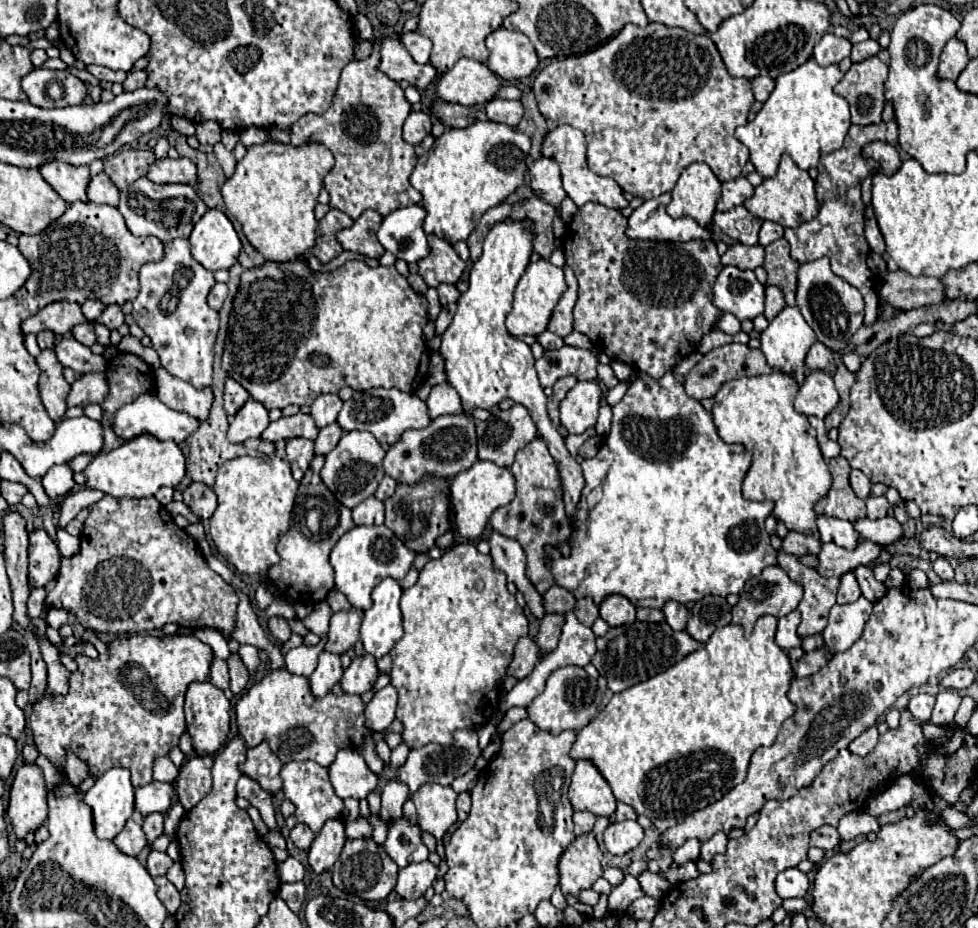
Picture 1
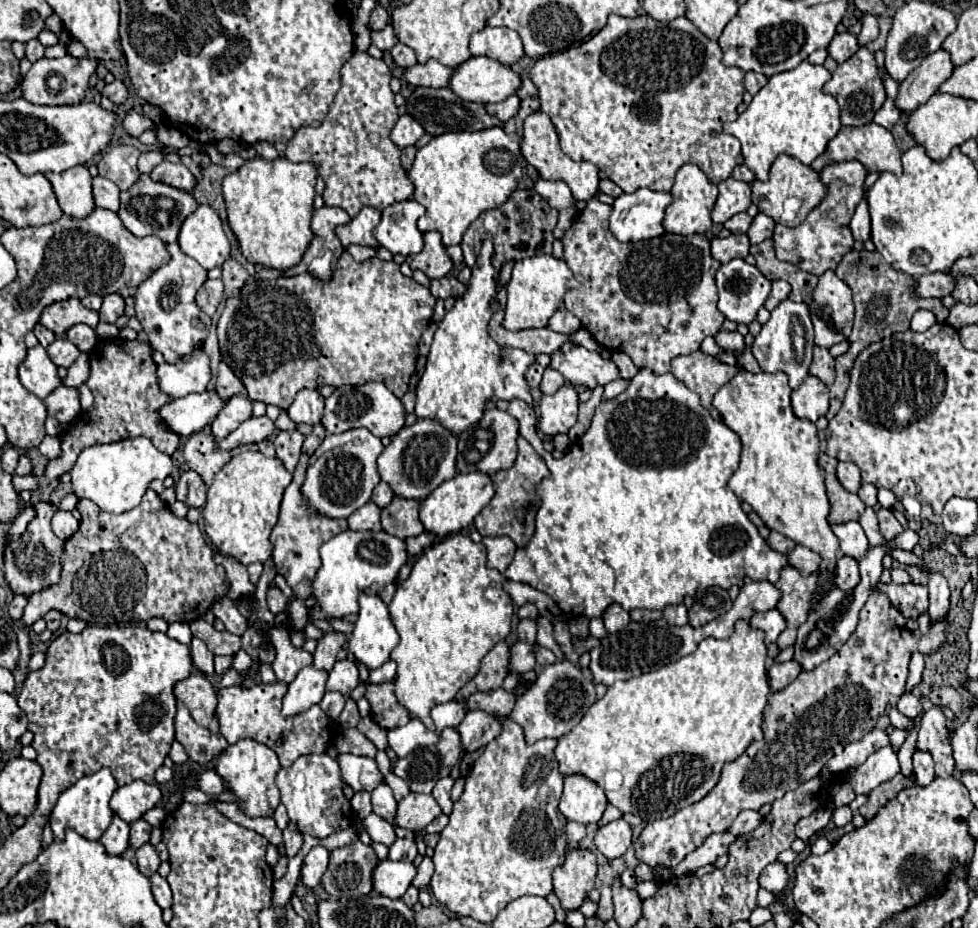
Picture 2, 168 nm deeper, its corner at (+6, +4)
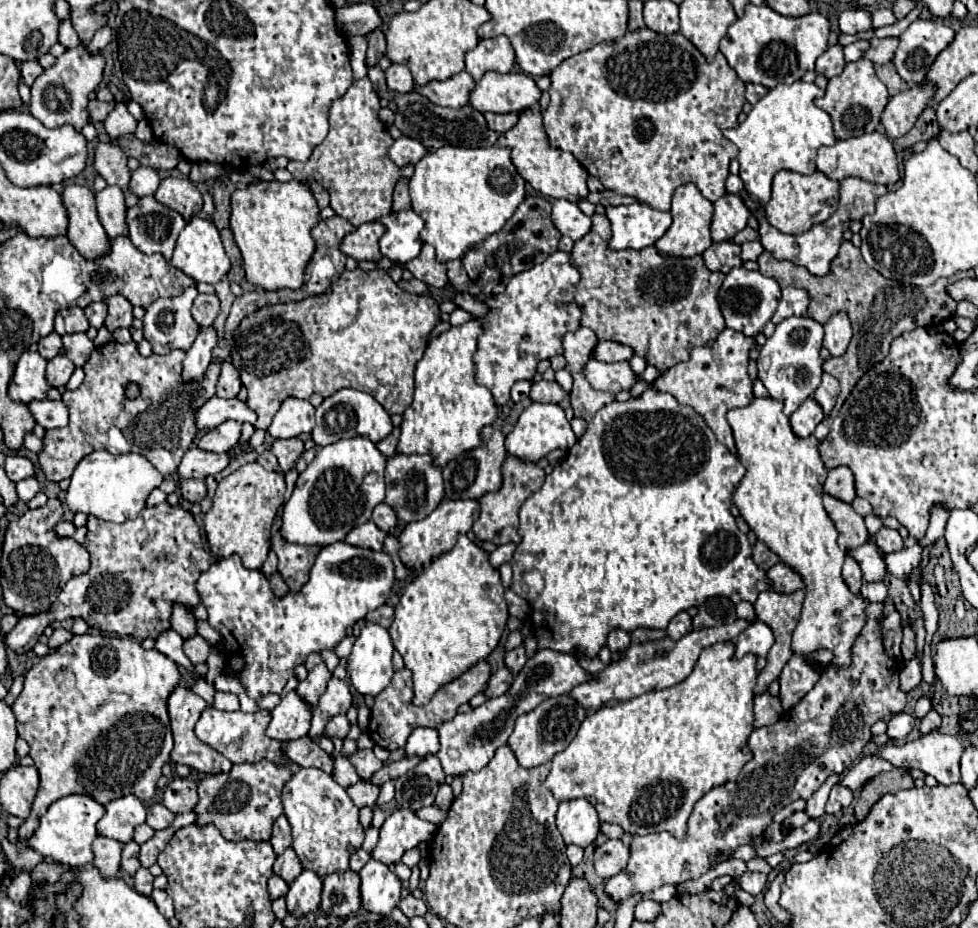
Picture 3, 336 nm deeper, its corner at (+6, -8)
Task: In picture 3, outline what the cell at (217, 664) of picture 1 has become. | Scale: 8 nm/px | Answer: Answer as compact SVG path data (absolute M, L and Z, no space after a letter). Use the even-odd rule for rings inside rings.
M194 635L184 639L184 653L192 663L206 663L206 657L210 653L210 645L202 635Z

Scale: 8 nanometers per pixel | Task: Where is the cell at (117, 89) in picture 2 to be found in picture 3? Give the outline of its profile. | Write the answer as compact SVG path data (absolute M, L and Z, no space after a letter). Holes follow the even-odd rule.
M94 99L94 101L88 103L88 113L90 113L90 119L94 123L96 121L104 121L112 109L114 109L114 103L102 103L98 99Z

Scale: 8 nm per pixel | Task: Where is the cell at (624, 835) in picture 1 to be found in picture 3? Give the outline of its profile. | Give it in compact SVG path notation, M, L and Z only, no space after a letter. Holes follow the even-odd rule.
M610 839L604 845L596 847L594 861L596 861L596 873L604 879L610 879L618 875L626 863L628 863L628 847L620 839Z

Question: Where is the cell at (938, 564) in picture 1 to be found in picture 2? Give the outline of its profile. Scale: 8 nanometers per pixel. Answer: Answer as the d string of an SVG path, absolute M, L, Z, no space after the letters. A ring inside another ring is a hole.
M932 571L930 581L928 581L928 591L930 591L930 619L940 619L946 615L946 607L950 605L950 589L946 583L946 577L942 573Z

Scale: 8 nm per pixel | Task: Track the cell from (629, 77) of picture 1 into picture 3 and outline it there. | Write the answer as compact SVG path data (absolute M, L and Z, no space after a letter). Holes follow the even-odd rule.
M648 27L626 33L620 41L616 43L598 43L588 51L582 51L578 55L572 55L570 59L564 59L550 75L552 85L550 85L550 105L544 111L544 129L550 137L550 143L562 151L570 151L580 163L582 167L588 171L588 175L598 177L602 181L602 185L618 195L628 195L634 197L638 201L648 203L654 209L660 211L668 211L670 209L670 199L672 193L676 191L676 187L680 187L682 183L690 181L694 183L700 193L708 199L708 201L716 201L718 197L722 197L726 193L726 177L728 177L728 165L730 161L738 155L738 147L734 143L730 143L722 131L736 127L738 125L738 115L742 111L742 105L746 103L744 99L744 83L738 79L736 71L728 65L726 57L722 53L716 55L716 59L712 63L708 63L704 59L704 55L682 35L682 33L674 33L674 35L660 35L650 31Z

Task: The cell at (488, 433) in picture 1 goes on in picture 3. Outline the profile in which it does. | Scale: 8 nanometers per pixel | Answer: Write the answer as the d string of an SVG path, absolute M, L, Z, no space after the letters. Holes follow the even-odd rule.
M484 427L480 431L482 445L462 453L460 457L452 459L444 469L444 499L480 499L484 493L498 491L502 487L502 463L506 459L506 447L504 447L504 433L494 427Z

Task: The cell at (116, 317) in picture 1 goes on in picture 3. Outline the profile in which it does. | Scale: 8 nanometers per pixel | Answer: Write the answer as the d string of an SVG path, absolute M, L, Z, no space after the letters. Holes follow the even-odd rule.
M114 295L110 299L106 299L108 303L108 317L106 317L106 327L110 331L118 329L118 327L130 327L132 325L132 305L126 297L122 295Z

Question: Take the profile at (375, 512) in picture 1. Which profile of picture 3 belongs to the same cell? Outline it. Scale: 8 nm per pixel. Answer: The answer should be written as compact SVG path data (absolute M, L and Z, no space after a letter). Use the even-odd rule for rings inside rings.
M372 521L354 527L348 535L346 535L346 543L354 545L354 547L364 547L364 549L374 549L380 551L382 543L386 539L386 533L382 529L378 529Z

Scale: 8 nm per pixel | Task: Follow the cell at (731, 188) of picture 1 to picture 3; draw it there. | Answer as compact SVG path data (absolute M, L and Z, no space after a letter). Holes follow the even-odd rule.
M726 193L714 201L714 217L712 217L712 241L730 241L738 231L746 227L748 207L740 199L740 195Z

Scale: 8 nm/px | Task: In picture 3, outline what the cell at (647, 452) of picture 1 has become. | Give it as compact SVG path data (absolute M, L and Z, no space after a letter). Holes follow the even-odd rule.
M648 387L640 399L628 399L626 403L614 401L604 405L588 423L586 433L574 443L574 453L570 447L564 461L558 463L550 475L546 475L544 485L532 497L528 497L520 509L522 541L518 543L510 561L514 571L512 591L530 605L530 627L534 637L538 639L538 649L554 649L584 659L596 659L598 651L606 645L608 631L612 629L666 629L674 615L678 615L680 611L688 611L690 607L698 607L704 603L704 599L714 595L730 597L734 603L754 603L762 591L770 589L770 581L766 573L752 561L752 545L748 543L748 537L738 529L730 511L732 493L738 487L744 473L744 465L734 455L730 455L726 445L722 445L716 439L706 421L692 407L680 405L668 393L658 393L652 387Z

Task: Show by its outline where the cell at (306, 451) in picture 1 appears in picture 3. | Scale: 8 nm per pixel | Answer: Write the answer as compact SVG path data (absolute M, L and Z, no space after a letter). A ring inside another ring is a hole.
M294 437L294 439L276 439L274 445L272 445L272 453L276 455L280 469L290 471L294 467L294 463L298 461L298 457L304 453L304 443L298 437Z

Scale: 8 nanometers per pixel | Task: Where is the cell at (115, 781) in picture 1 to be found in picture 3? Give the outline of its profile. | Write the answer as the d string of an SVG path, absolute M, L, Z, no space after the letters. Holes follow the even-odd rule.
M68 795L58 799L56 803L52 803L46 811L46 815L42 815L38 829L24 839L24 843L38 851L44 857L52 857L58 863L66 863L72 865L76 869L88 867L88 863L92 863L94 853L92 853L92 841L98 835L96 833L96 823L100 821L100 817L104 815L104 805L100 805L98 801L94 801L88 795Z

